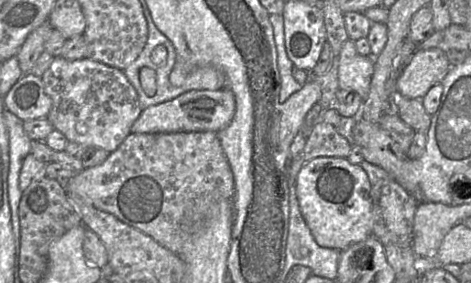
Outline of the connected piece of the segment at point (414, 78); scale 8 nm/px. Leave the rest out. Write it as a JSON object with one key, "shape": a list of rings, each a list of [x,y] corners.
{"shape":[[[417,49],[397,81],[397,91],[406,98],[422,99],[431,87],[442,82],[450,68],[441,49]]]}

